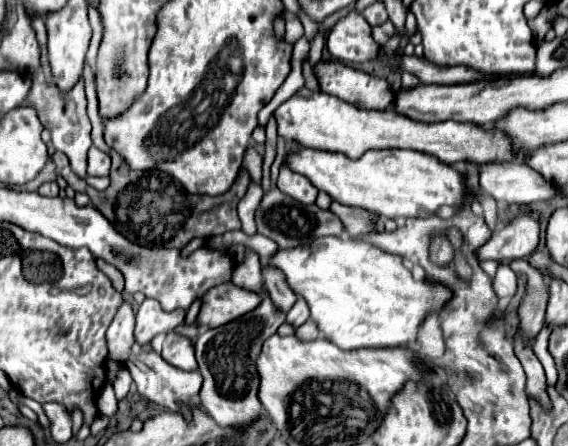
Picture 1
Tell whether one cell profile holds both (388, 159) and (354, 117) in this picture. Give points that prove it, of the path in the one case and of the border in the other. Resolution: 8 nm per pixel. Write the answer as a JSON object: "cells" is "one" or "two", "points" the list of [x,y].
{"cells":"two","points":[[301,147],[342,153],[351,159],[361,158],[362,154],[365,154],[368,150],[415,150],[419,153],[434,156],[440,162],[449,165]]}

